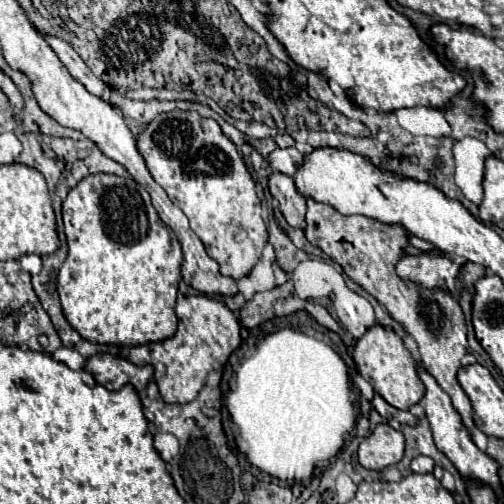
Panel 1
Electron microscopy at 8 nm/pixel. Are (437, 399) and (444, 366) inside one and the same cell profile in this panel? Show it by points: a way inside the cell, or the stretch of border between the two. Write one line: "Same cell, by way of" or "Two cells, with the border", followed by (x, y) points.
Two cells, with the border (421, 363), (423, 368), (436, 379), (437, 384), (448, 393), (454, 409), (462, 418), (464, 427), (472, 434)

